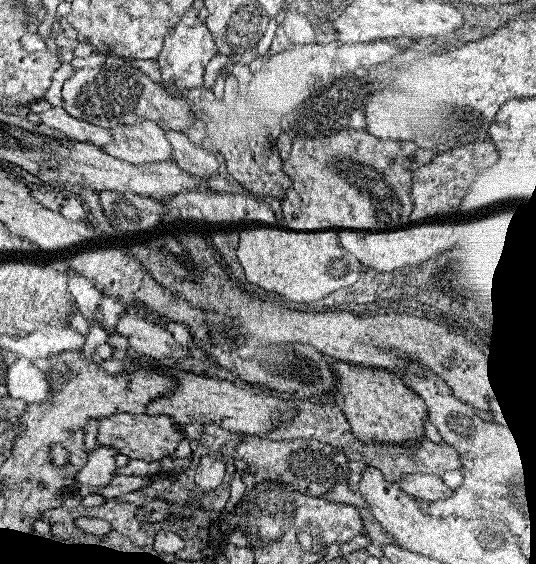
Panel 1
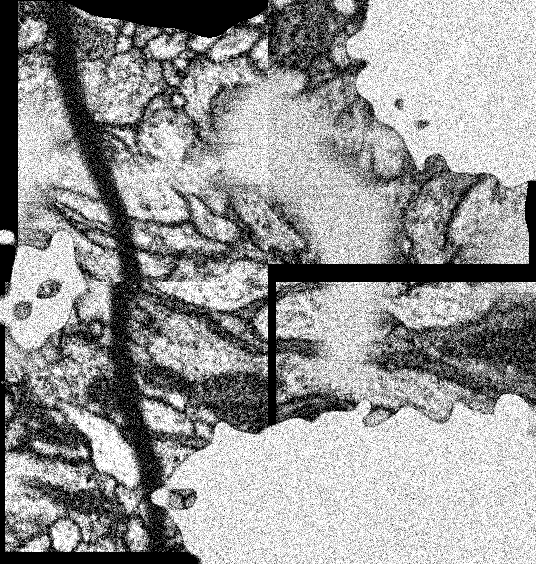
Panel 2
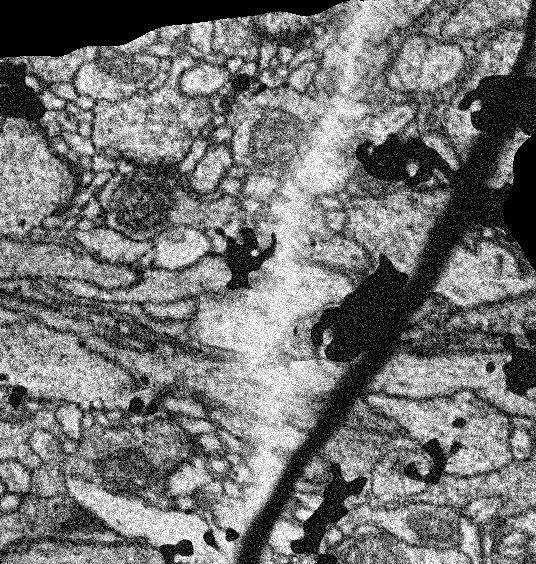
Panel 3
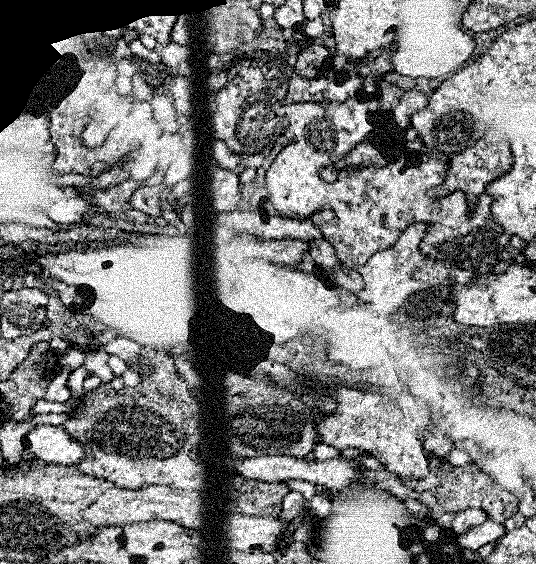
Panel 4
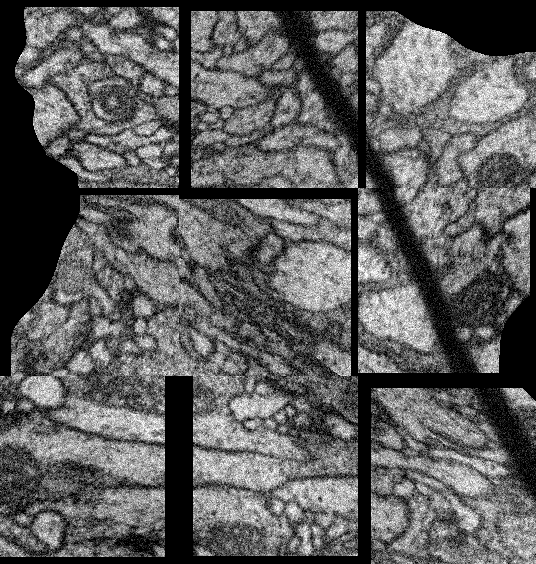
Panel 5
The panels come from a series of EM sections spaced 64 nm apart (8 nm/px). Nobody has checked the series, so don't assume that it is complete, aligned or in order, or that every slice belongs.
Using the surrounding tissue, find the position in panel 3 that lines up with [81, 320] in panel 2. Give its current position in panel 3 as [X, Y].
[106, 407]

